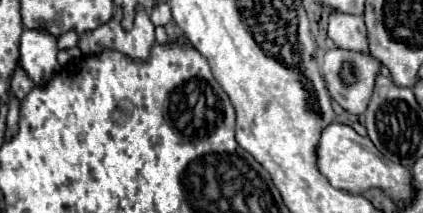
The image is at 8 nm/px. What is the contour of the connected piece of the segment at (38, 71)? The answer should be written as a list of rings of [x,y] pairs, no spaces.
[[[31,29],[23,31],[19,63],[37,87],[45,87],[51,75],[55,75],[55,67],[61,67],[57,61],[57,53],[59,49],[55,37]]]

